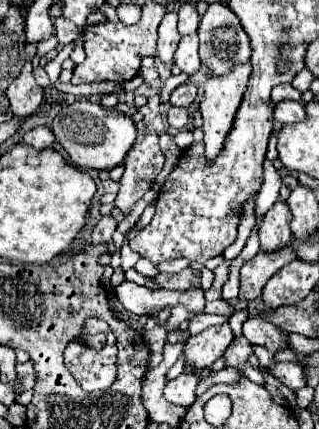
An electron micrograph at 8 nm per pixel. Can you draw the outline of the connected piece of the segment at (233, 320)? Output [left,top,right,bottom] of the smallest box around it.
[228,308,250,337]

